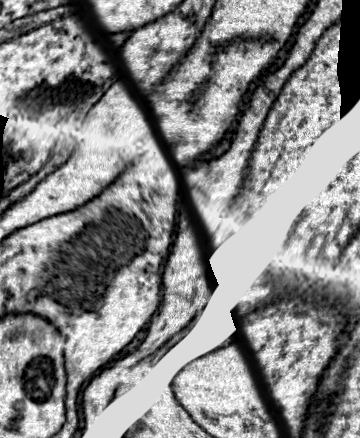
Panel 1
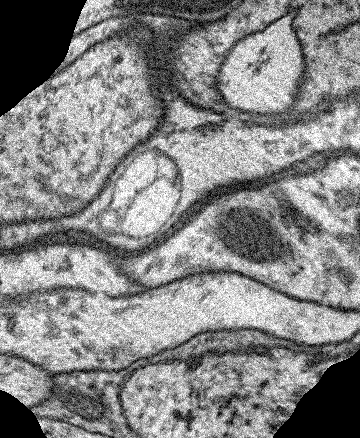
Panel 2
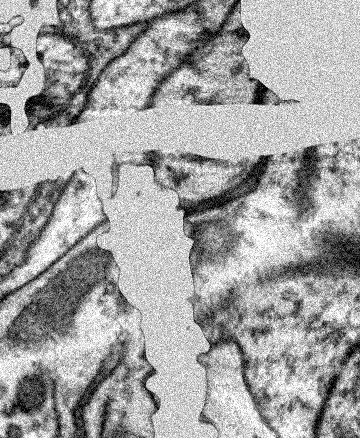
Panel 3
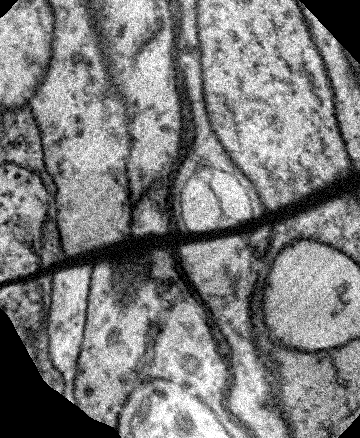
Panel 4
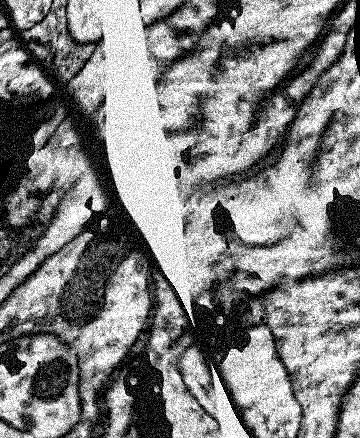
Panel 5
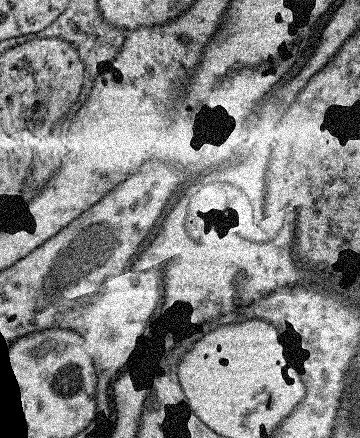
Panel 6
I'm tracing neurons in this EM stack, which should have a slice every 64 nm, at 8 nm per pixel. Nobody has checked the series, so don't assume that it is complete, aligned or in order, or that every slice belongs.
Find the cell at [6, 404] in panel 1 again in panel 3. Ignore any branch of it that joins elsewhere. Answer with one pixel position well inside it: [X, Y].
[10, 398]

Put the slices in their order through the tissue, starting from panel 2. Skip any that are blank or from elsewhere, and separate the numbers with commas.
2, 4, 6, 1, 5, 3

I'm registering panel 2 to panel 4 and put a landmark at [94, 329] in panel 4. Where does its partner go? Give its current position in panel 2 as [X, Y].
[324, 295]

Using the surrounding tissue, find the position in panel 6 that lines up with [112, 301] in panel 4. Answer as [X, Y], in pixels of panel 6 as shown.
[54, 266]

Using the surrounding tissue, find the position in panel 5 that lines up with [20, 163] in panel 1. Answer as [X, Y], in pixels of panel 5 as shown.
[26, 186]

